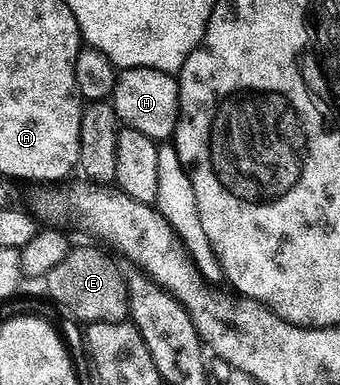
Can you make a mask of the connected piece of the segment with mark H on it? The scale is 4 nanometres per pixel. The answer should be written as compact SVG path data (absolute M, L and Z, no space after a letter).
M127 66L118 73L115 80L115 88L111 95L111 101L117 121L122 127L143 132L143 136L154 140L172 139L175 128L177 127L177 117L179 116L179 88L177 80L173 74L163 72L159 68L143 68L142 66Z

